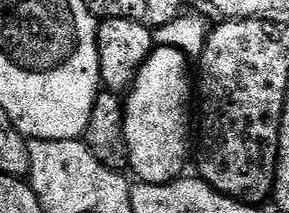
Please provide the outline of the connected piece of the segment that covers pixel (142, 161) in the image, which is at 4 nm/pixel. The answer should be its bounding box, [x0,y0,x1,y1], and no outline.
[124,44,191,185]

